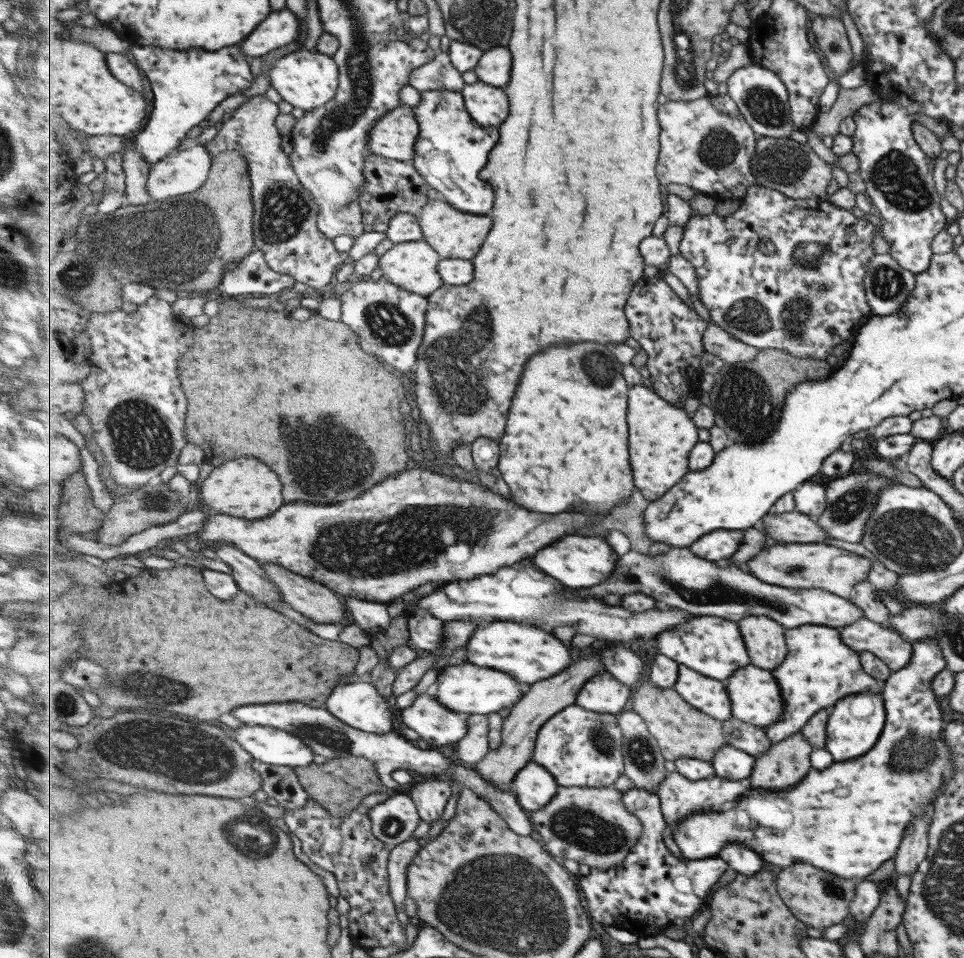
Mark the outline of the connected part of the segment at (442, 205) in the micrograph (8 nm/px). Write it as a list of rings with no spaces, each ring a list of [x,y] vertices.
[[[445,199],[430,200],[418,214],[420,225],[424,233],[424,240],[431,244],[443,259],[464,258],[473,260],[475,255],[482,250],[490,235],[494,219],[491,215],[474,215],[457,210]]]

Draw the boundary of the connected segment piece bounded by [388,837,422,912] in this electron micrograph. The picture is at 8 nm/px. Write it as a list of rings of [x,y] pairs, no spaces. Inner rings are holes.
[[[417,838],[398,844],[390,854],[390,891],[393,893],[396,907],[404,912],[405,900],[408,896],[408,868],[422,849]]]

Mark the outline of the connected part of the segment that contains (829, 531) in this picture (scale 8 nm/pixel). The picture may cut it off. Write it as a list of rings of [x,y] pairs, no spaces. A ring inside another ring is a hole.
[[[852,471],[849,475],[833,479],[827,484],[826,491],[826,511],[821,515],[813,517],[818,522],[819,528],[823,529],[826,536],[843,540],[843,542],[859,542],[865,530],[866,520],[870,518],[875,499],[878,492],[890,484],[897,483],[897,480],[879,476],[874,472]]]

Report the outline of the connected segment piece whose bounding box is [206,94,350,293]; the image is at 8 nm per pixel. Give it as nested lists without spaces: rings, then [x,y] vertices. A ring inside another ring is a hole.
[[[265,94],[248,98],[237,110],[231,112],[219,125],[220,132],[214,141],[209,142],[206,148],[213,156],[218,156],[225,151],[239,151],[249,164],[249,173],[252,183],[252,196],[254,199],[255,242],[259,250],[263,250],[269,266],[295,278],[297,282],[307,285],[312,293],[329,289],[334,283],[335,272],[350,260],[349,251],[339,252],[331,238],[327,238],[319,230],[318,216],[319,205],[316,203],[312,192],[309,192],[297,176],[290,154],[283,152],[282,134],[275,126],[275,120],[280,116],[281,109],[277,103],[271,102]]]

